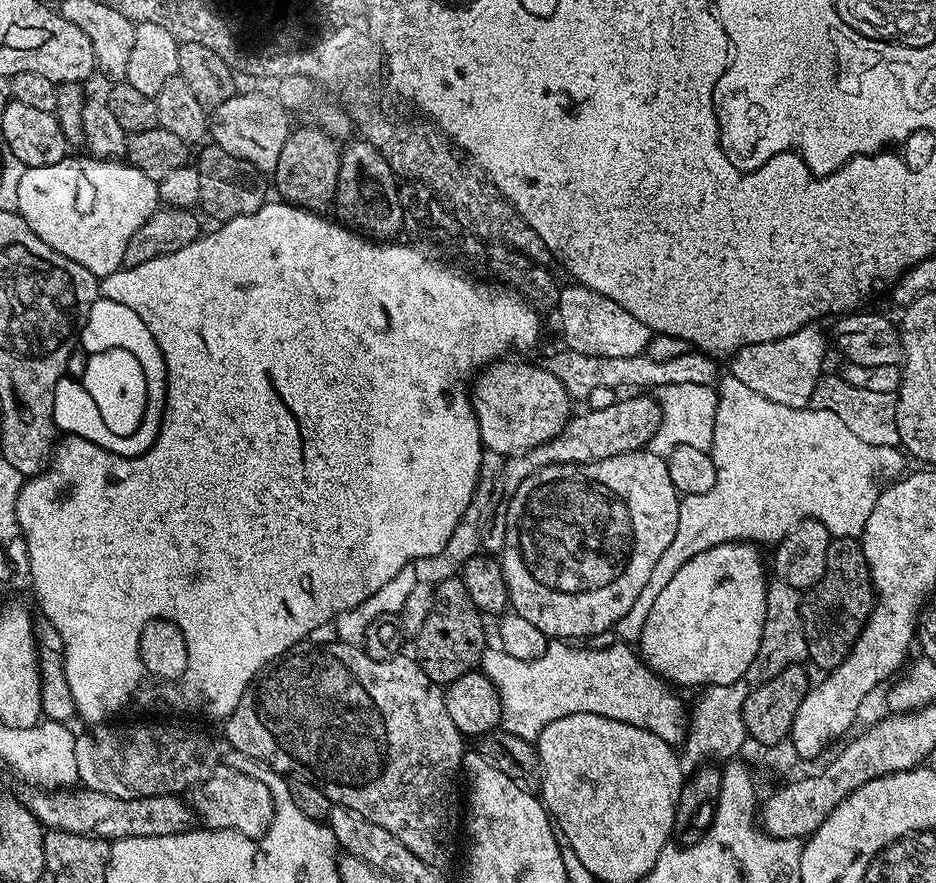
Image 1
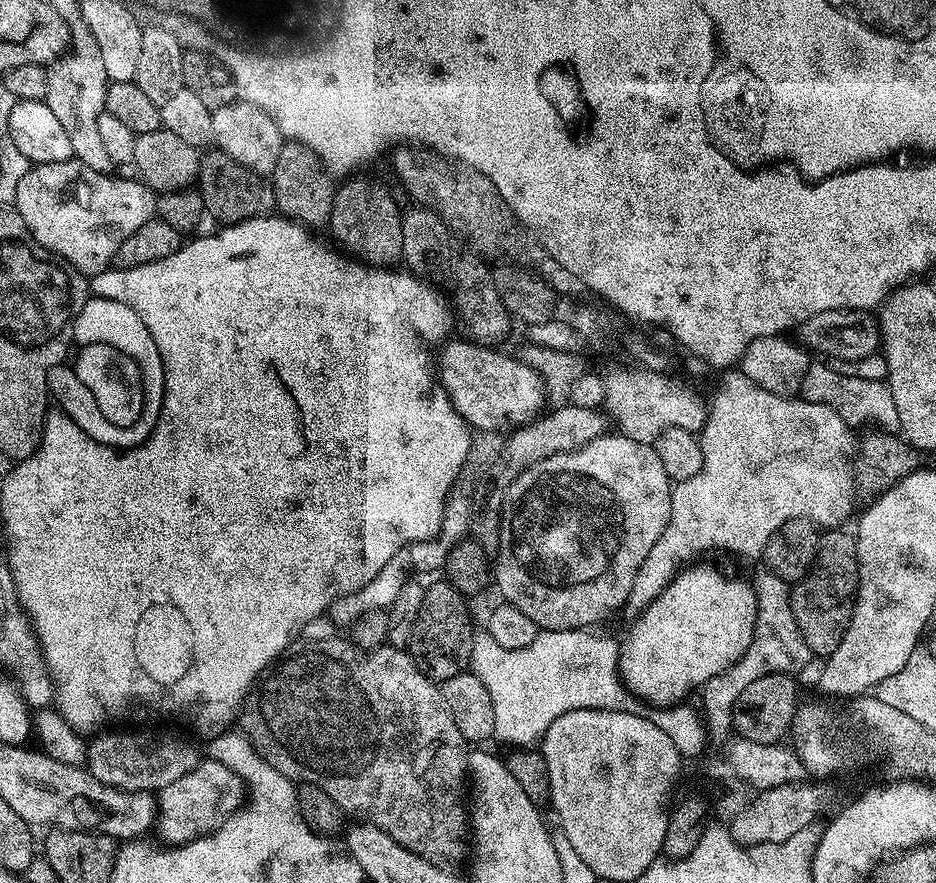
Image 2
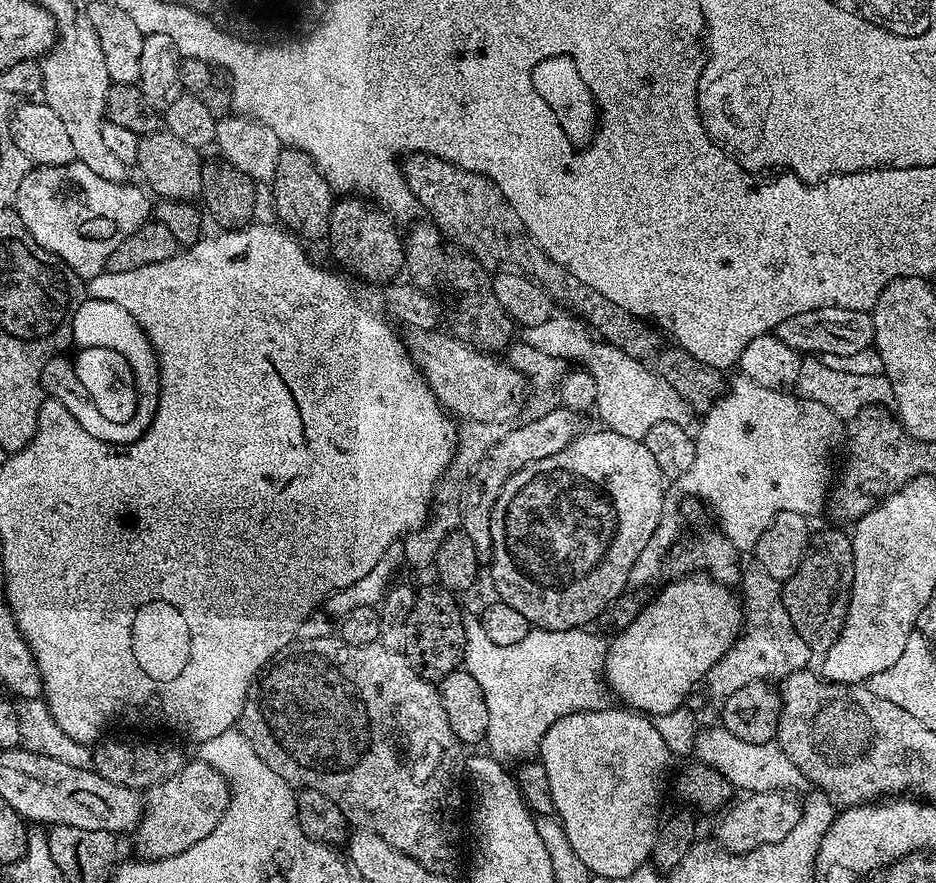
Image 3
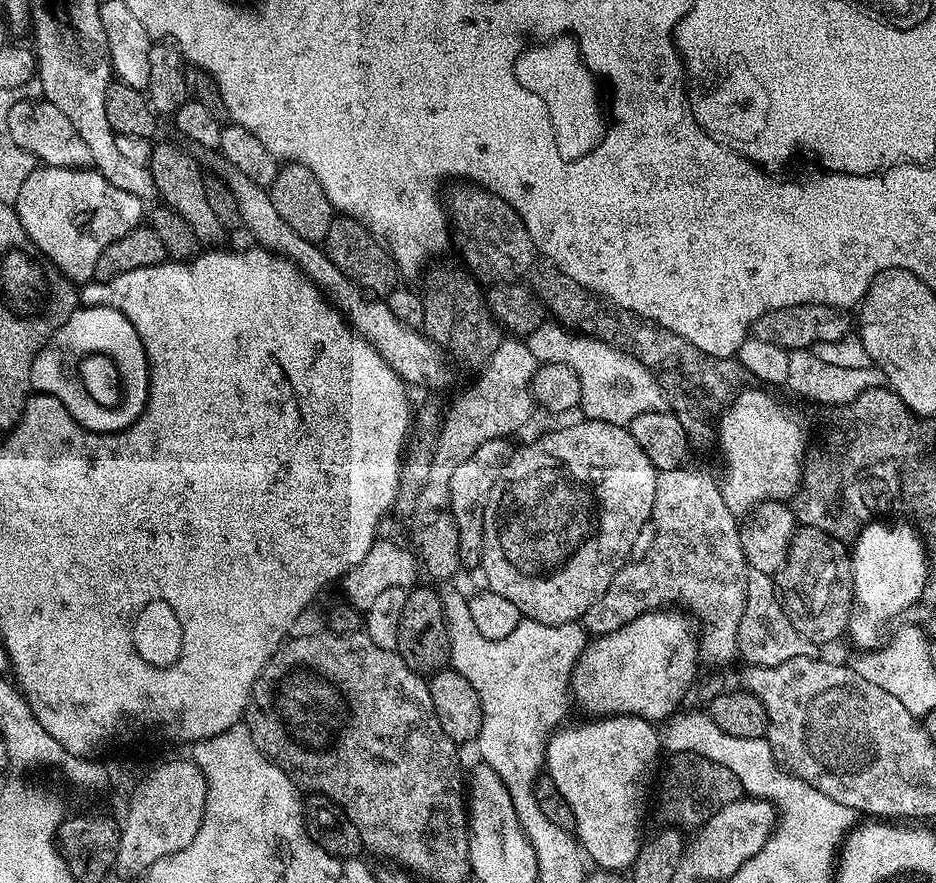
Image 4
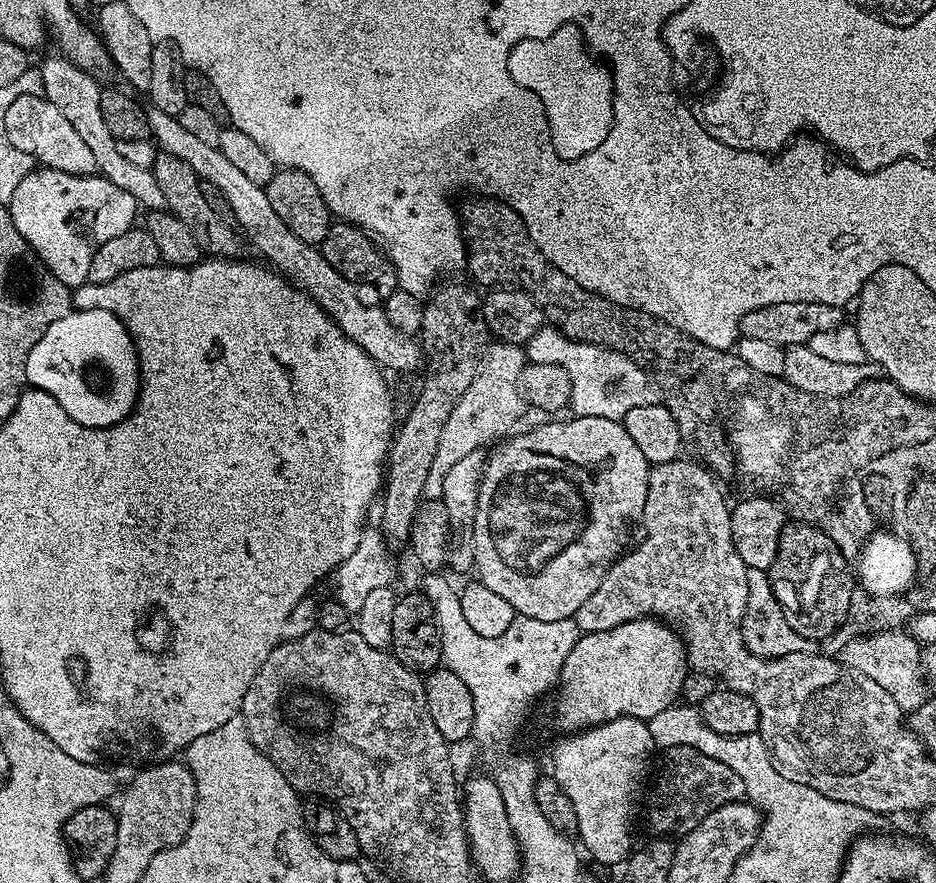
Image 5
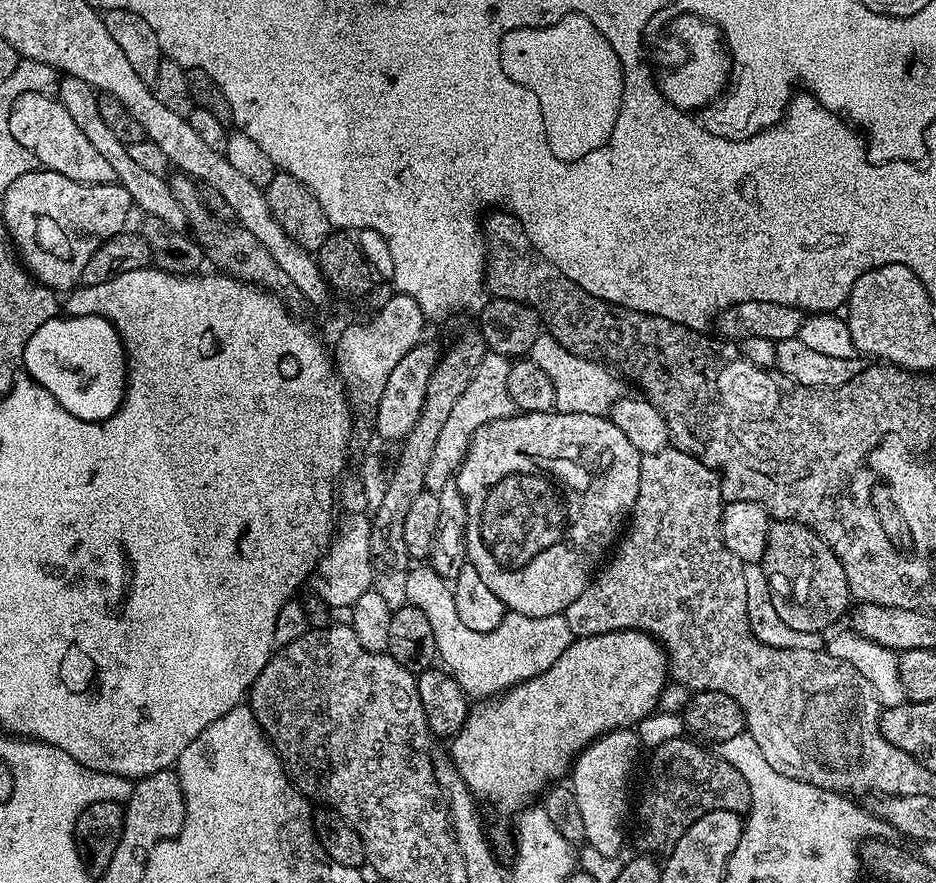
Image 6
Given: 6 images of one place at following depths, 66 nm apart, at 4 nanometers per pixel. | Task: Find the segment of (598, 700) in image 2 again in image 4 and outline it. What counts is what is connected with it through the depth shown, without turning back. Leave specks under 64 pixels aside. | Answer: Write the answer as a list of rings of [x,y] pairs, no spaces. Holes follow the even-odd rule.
[[[444,592],[442,596],[444,602],[444,613],[446,614],[446,622],[448,623],[448,643],[450,645],[450,666],[458,674],[462,674],[462,678],[466,678],[470,682],[470,686],[474,686],[474,690],[478,690],[478,698],[482,702],[482,730],[476,735],[474,748],[480,751],[479,759],[490,766],[490,770],[494,770],[494,774],[498,774],[498,778],[502,778],[502,782],[506,786],[506,790],[510,790],[510,802],[515,800],[524,800],[524,796],[535,796],[536,780],[542,775],[542,769],[546,764],[546,749],[548,747],[548,739],[552,737],[552,733],[557,731],[565,723],[564,715],[568,712],[568,700],[570,704],[570,689],[572,686],[572,671],[578,662],[578,658],[583,654],[586,647],[586,633],[579,623],[574,624],[543,624],[542,622],[534,622],[527,618],[523,618],[518,622],[518,626],[514,627],[506,638],[501,641],[491,641],[484,638],[478,632],[474,621],[470,616],[468,609],[468,600],[460,592]]]

